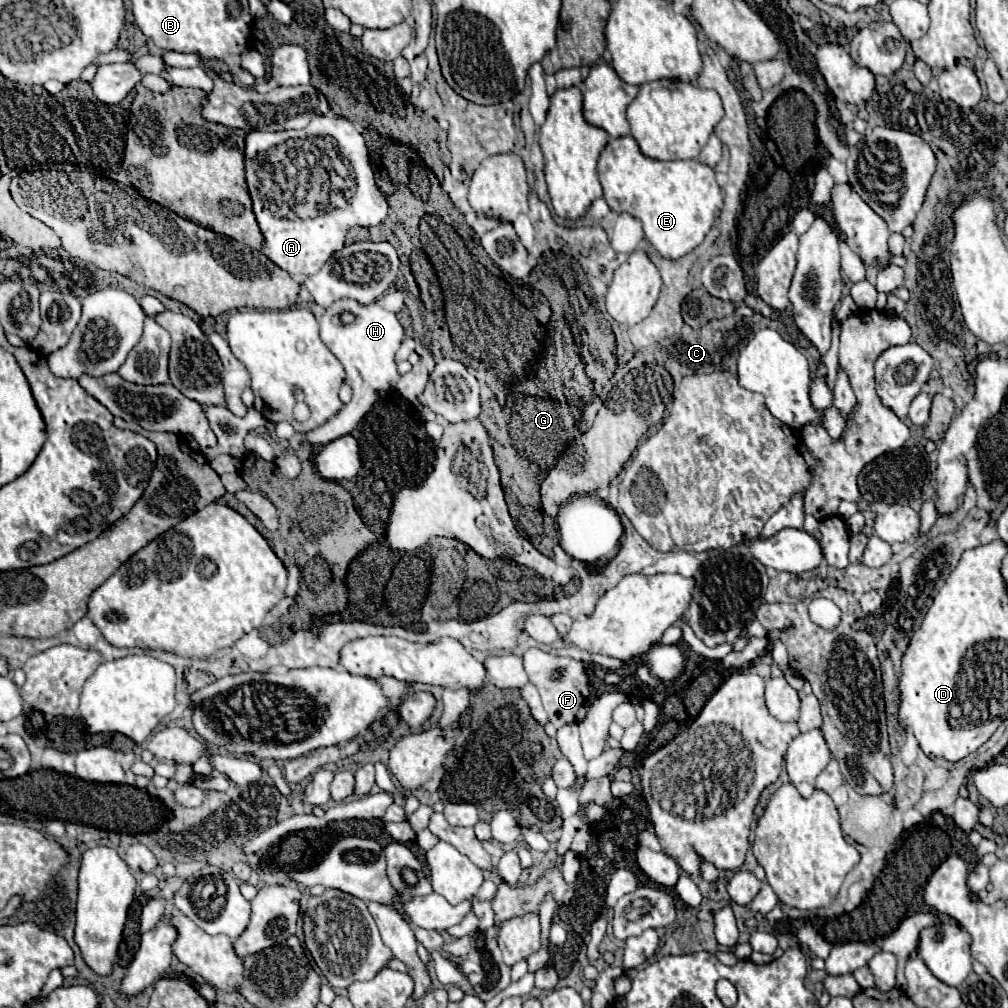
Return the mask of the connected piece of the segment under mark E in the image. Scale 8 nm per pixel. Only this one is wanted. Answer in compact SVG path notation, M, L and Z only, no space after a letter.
M632 136L608 142L598 160L598 176L608 206L618 214L628 212L638 218L646 240L668 260L678 260L700 246L724 206L722 190L710 166L696 160L660 162L646 158Z

